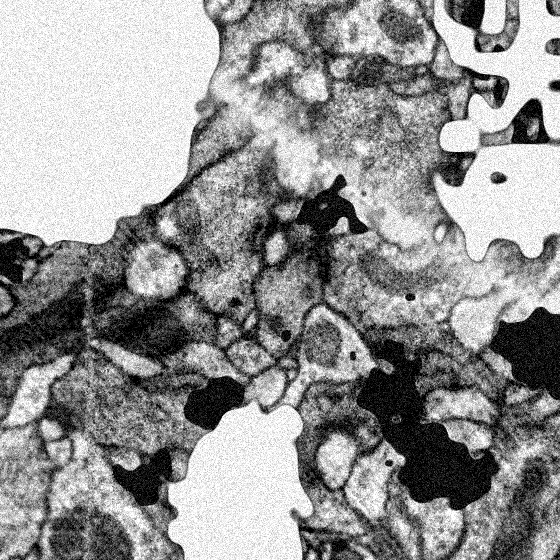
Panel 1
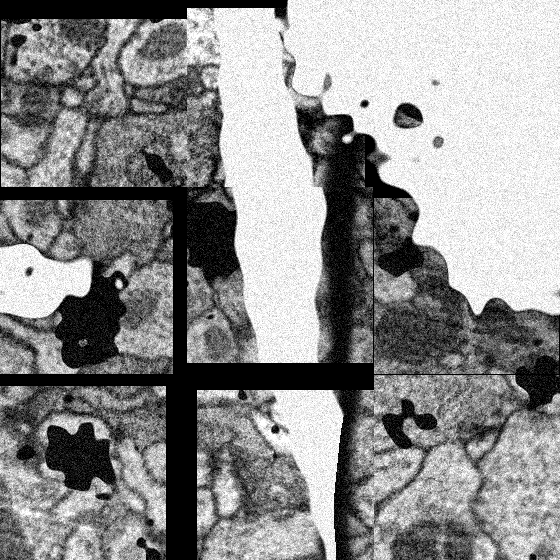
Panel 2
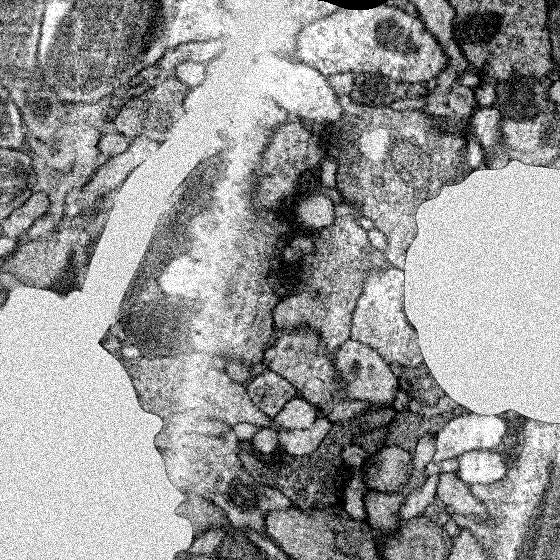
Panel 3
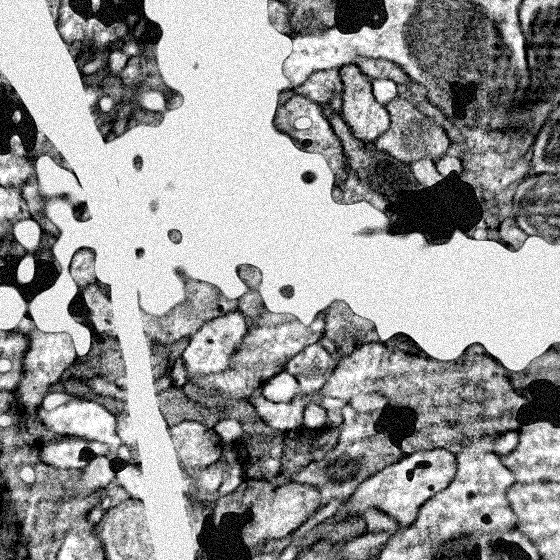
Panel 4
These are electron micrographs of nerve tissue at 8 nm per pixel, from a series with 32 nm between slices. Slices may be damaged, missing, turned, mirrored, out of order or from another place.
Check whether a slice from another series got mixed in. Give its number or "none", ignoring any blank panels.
none

